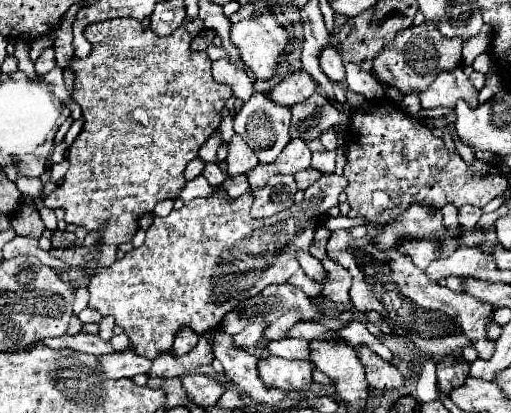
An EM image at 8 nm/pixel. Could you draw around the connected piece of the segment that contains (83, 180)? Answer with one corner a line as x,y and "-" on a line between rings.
185,16
177,30
189,30
183,34
157,36
151,28
145,28
139,20
105,20
85,28
85,38
91,44
87,58
73,58
69,70
75,74
73,98
83,108
85,124
81,134
69,148
67,162
71,164
59,188
45,198
45,206
65,210
65,222
83,226
87,232
101,230
99,242
123,244
131,242
139,230
139,218
153,212
161,200
175,200
187,184
183,170
197,158
203,142
219,128
221,110
227,98
233,94
229,86
219,84
211,76
211,60
207,52
191,52
189,42
203,30
203,20

